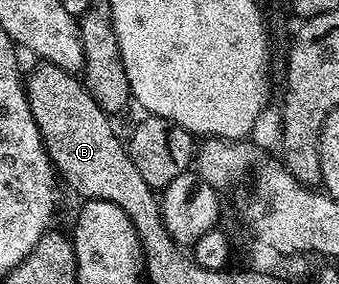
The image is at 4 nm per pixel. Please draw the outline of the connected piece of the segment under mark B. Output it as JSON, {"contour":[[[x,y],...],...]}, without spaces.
{"contour":[[[47,62],[37,65],[38,67],[31,73],[30,79],[28,78],[25,84],[25,93],[30,103],[31,114],[34,115],[35,125],[39,128],[40,137],[43,139],[44,148],[59,178],[61,175],[67,185],[82,199],[112,202],[120,207],[133,223],[140,245],[147,246],[149,237],[155,231],[165,230],[165,223],[161,219],[159,198],[155,190],[150,188],[139,174],[134,161],[130,159],[127,146],[114,131],[111,123],[113,120],[104,112],[104,109],[98,107],[97,101],[89,95],[83,82],[75,74]]]}

